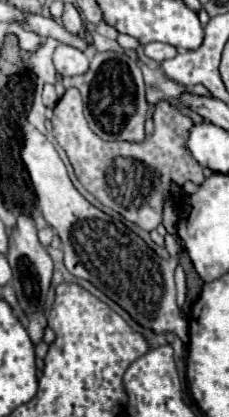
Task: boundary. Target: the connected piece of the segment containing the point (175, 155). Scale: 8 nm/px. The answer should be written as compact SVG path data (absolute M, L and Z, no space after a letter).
M66 89L64 97L54 107L52 135L60 147L64 147L76 177L80 183L106 207L118 211L128 221L144 227L146 231L156 229L162 223L162 197L168 193L172 183L202 183L202 167L194 163L190 153L184 149L186 135L192 127L192 119L180 115L168 101L160 101L154 111L154 135L142 143L114 141L106 143L90 131L78 89Z

